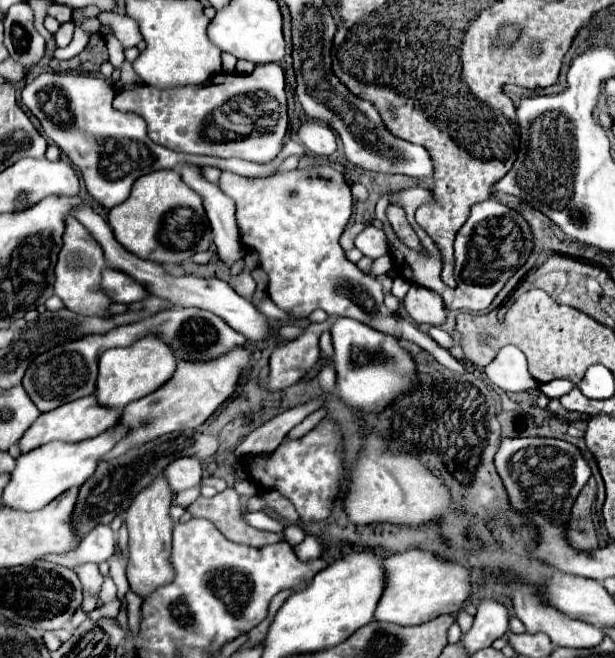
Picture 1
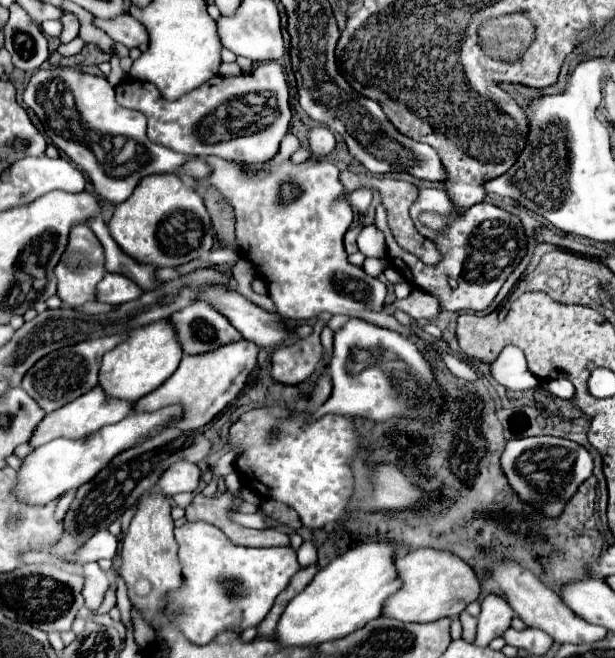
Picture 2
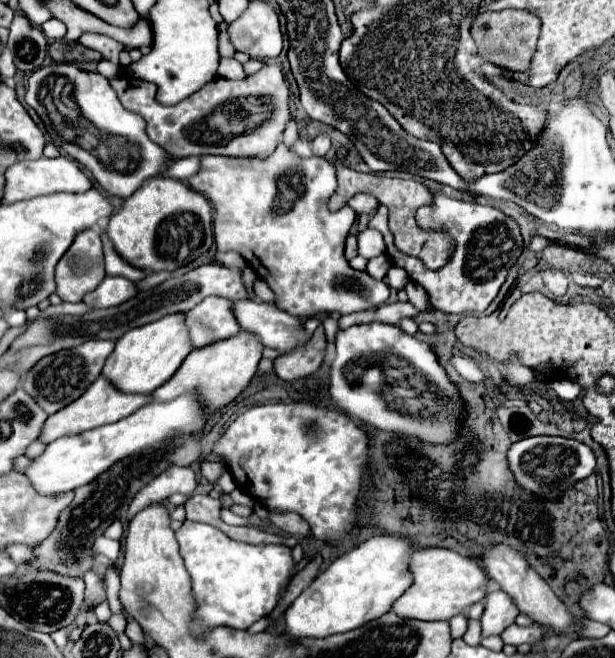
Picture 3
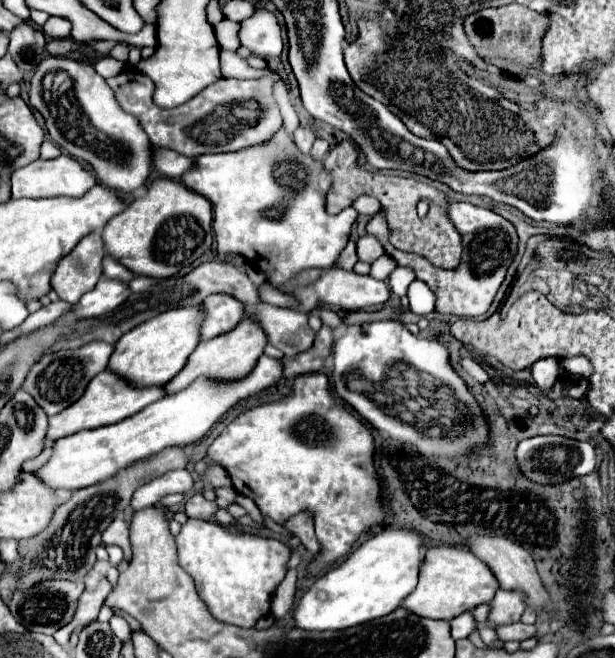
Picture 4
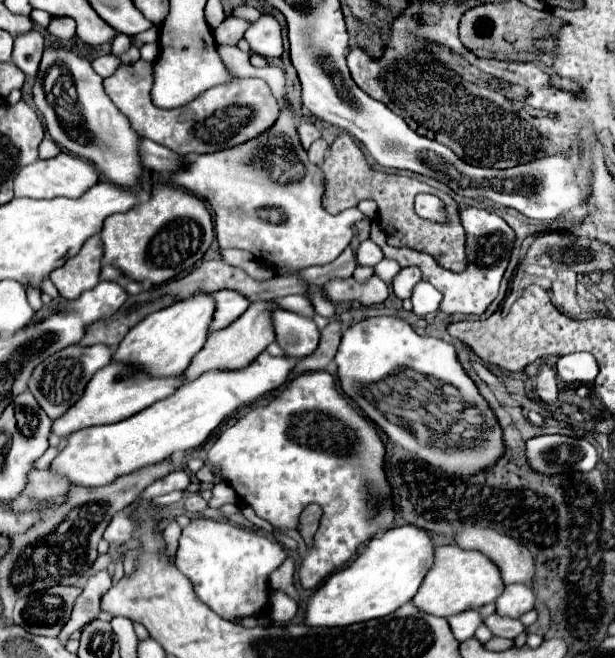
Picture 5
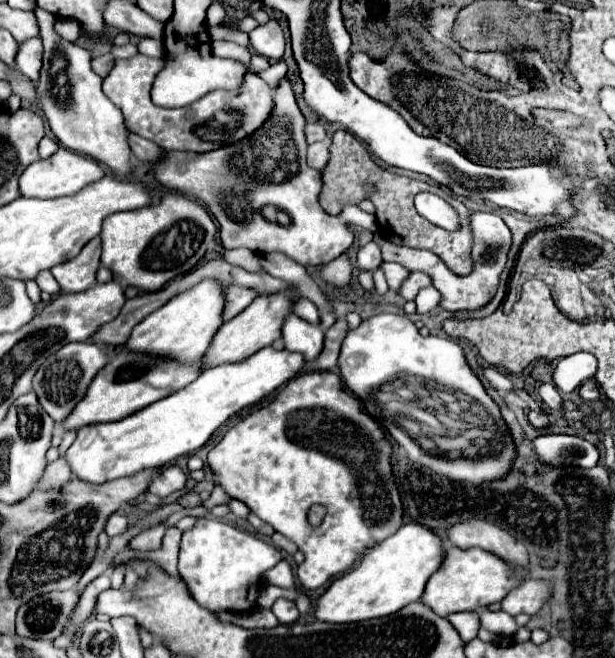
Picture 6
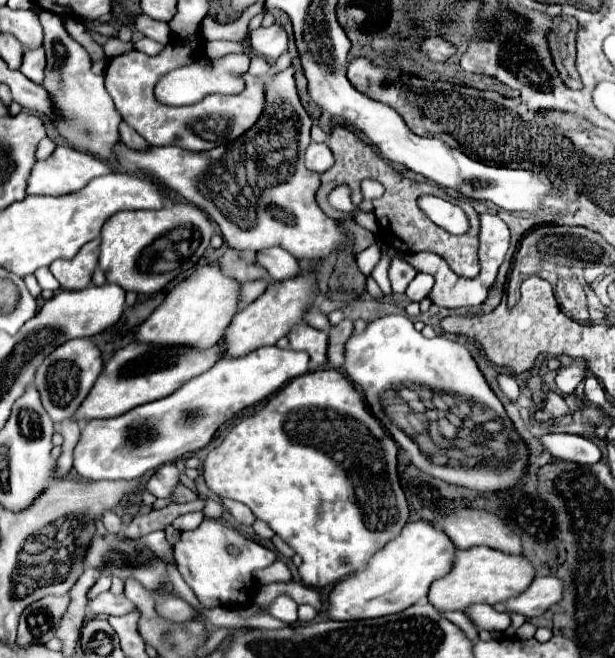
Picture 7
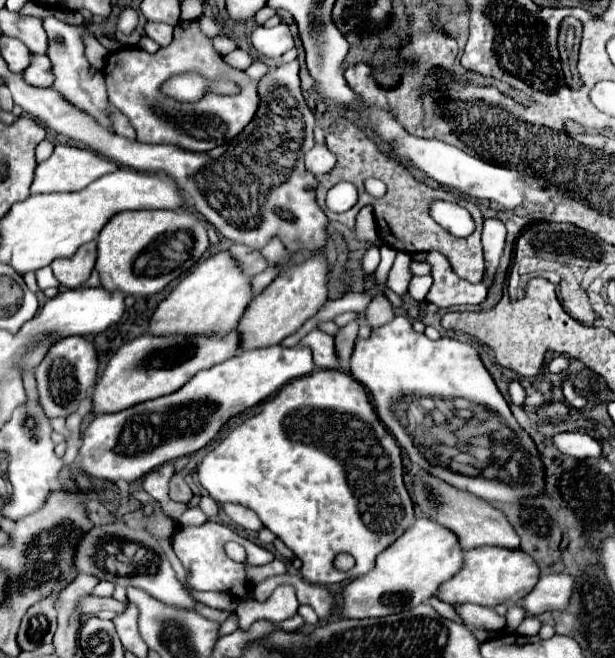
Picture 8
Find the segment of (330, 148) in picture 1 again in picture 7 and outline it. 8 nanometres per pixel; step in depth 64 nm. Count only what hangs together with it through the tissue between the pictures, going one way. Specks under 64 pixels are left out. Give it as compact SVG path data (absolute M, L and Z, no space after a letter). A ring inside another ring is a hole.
M312 142L308 146L308 150L306 150L306 168L308 170L314 170L314 172L322 174L332 164L334 164L334 158L332 158L332 152L330 152L328 144L316 144L316 142Z

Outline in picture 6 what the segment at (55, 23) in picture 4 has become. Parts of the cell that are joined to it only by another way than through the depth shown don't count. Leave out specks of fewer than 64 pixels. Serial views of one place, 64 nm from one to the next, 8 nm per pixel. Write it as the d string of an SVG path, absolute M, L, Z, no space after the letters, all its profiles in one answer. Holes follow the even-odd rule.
M58 18L54 30L64 38L80 38L80 24L72 18Z

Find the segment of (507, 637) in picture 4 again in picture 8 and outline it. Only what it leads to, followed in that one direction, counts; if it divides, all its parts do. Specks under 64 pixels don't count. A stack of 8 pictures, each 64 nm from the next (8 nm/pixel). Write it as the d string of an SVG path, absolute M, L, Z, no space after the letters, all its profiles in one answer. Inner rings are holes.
M462 604L460 608L454 608L460 618L462 624L468 628L480 628L480 630L488 630L488 632L498 632L506 626L506 618L496 614L494 608L488 606L478 606L478 604Z

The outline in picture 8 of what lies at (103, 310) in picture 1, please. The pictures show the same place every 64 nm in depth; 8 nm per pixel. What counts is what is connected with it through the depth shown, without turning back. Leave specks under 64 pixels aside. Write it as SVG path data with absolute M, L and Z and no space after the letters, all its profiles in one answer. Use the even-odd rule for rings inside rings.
M88 242L78 248L78 252L72 258L58 258L50 264L54 270L56 280L64 288L80 288L90 278L90 272L94 270L96 262L96 242Z

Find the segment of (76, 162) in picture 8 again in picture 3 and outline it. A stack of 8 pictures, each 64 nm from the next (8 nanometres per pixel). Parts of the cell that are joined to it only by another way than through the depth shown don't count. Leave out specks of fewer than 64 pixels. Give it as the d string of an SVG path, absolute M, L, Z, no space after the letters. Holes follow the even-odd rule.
M58 156L58 158L38 158L38 160L22 160L6 170L6 184L4 184L4 196L2 204L14 204L22 200L30 200L42 194L52 192L86 192L92 188L92 182L88 176L78 168L78 164L70 158Z

